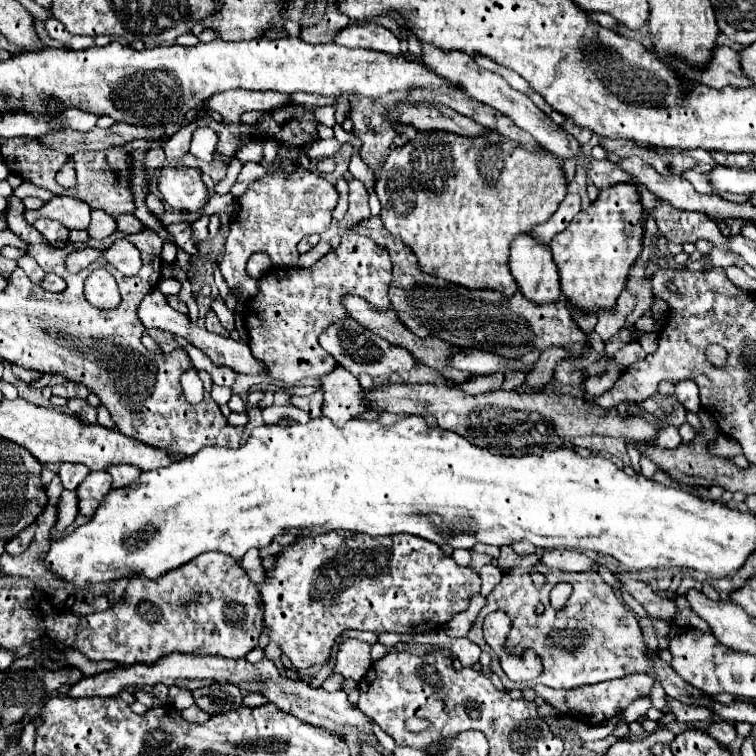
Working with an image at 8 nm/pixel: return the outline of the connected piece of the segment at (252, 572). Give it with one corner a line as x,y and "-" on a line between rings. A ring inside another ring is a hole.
252,548
250,552
246,552
246,556
242,556
242,560
240,560
240,566
246,570
248,578
254,584
260,584
264,580
264,568
262,568
262,562
260,562
260,550

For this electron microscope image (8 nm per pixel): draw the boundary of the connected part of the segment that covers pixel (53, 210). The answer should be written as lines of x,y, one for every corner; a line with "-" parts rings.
56,196
54,200
46,202
44,208
40,208
40,210
26,210
24,212
24,220
28,224
38,220
40,216
58,220
68,230
86,230
88,224
90,224
90,206
84,200
80,200
80,198

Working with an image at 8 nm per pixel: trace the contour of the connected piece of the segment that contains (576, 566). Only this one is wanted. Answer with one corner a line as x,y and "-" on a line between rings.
546,550
540,562
552,570
570,570
570,572
584,572
592,568
594,560
584,552
566,552
566,550

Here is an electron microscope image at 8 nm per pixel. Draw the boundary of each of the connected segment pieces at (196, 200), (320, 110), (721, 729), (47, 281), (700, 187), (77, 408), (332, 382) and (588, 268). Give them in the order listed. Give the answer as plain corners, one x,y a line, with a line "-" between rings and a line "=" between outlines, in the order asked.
180,162
160,168
156,186
158,186
164,202
172,210
198,212
208,202
206,186
200,180
200,172
196,168
188,168
=
334,106
315,107
313,112
318,122
331,128
336,125
=
714,720
714,722
710,722
708,724
708,728
706,728
706,732
710,734
710,736
714,736
720,744
724,744
724,746
728,746
728,744
732,744
734,740
736,740
736,730
734,730
734,726
730,724
730,722
724,722
724,720
=
46,274
44,280
40,282
40,286
44,290
50,290
50,292
62,292
66,288
66,282
60,276
56,276
56,274
=
687,170
681,175
684,179
691,182
696,191
701,194
711,194
713,189
707,179
707,176
703,173
698,173
695,170
=
68,400
68,412
74,414
76,418
80,418
86,424
94,424
96,422
96,410
86,402
86,400
=
336,366
330,374
322,376
322,392
326,396
322,402
322,414
338,426
368,410
362,400
362,386
358,384
358,378
342,366
=
620,182
618,186
610,186
606,190
600,190
596,202
592,202
588,208
580,210
578,216
574,216
574,220
566,226
566,230
558,232
558,236
554,236
554,240
550,242
554,262
556,262
558,272
560,272
562,294
576,308
582,308
582,310
600,310
600,308
610,310
616,304
618,294
626,286
628,270
642,252
644,206
638,198
640,198
640,192
630,182

